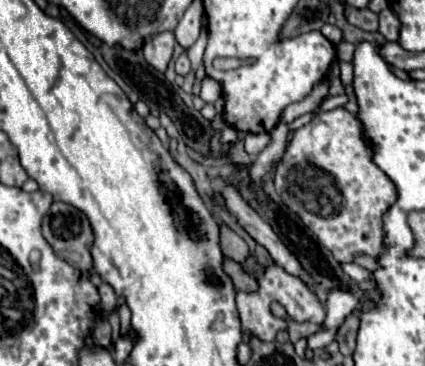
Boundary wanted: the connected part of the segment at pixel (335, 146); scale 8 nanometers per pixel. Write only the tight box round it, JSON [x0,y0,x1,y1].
[274,107,396,263]

